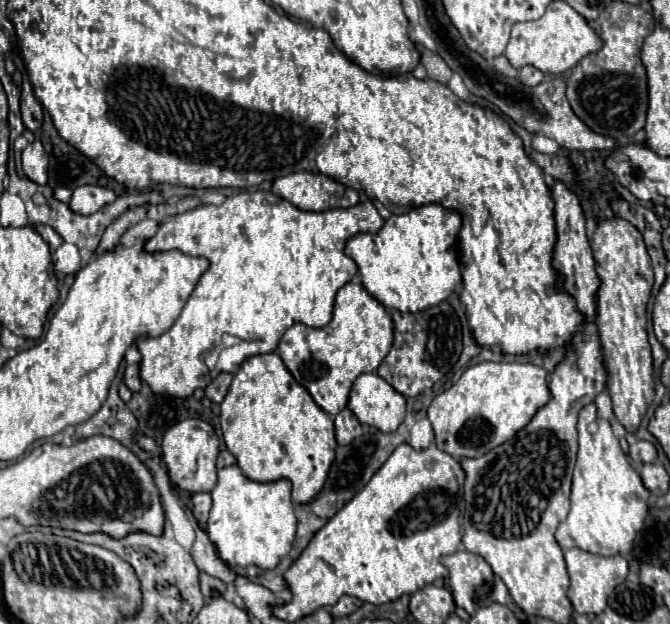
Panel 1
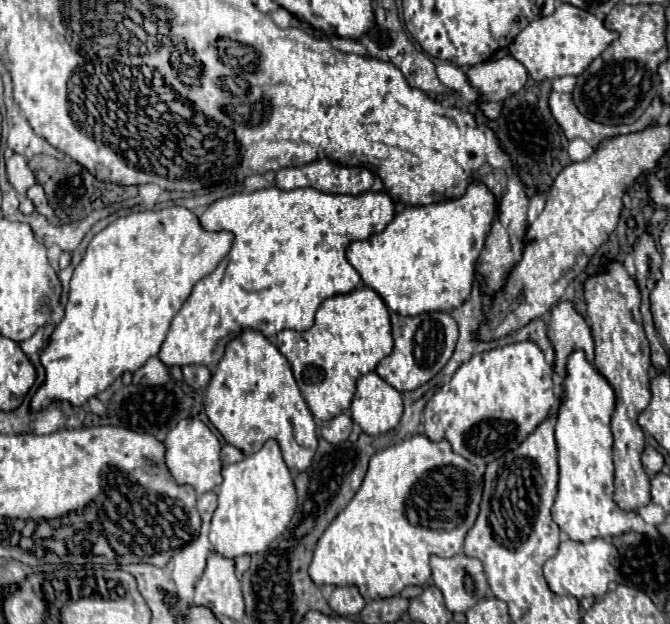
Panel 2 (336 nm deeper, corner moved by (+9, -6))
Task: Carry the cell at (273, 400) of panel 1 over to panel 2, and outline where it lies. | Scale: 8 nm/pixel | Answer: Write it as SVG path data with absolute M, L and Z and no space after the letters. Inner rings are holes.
M243 329L235 339L231 339L225 347L223 359L217 363L213 377L205 391L205 413L217 431L225 437L227 443L241 449L245 455L257 453L267 439L277 439L283 451L283 459L289 469L305 471L317 449L317 433L313 415L301 397L289 361L277 351L277 347L259 331Z

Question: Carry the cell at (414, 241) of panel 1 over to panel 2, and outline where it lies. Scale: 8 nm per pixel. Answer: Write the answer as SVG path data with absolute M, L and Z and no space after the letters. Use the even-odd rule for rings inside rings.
M473 181L467 193L455 201L443 201L433 205L413 205L397 213L395 219L377 235L365 241L355 241L347 249L349 263L359 271L365 285L377 291L385 305L399 315L421 315L427 311L453 311L469 299L475 281L475 263L483 251L485 239L491 231L491 223L497 213L495 195L481 183Z

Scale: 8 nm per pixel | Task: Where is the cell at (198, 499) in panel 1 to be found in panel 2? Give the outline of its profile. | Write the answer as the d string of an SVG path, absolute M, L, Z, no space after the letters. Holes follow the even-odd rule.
M213 491L203 493L203 495L199 497L199 501L197 501L197 509L199 509L199 513L201 513L203 525L209 525L209 521L211 521L211 517L213 517L215 507L217 507L217 495L215 495Z

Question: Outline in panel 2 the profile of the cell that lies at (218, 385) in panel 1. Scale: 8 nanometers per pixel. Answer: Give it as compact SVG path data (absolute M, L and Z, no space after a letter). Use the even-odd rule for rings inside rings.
M185 365L183 377L193 389L205 389L211 379L211 371L205 365Z

